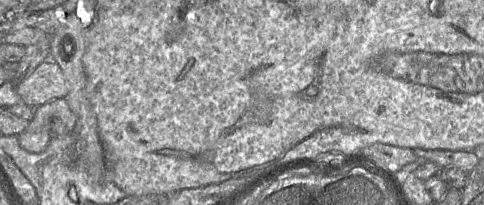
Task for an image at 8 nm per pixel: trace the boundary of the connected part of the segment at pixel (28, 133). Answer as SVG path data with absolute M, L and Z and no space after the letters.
M65 98L54 99L35 109L27 129L18 135L20 146L30 153L43 152L51 138L51 123L54 118L61 119L68 131L73 131L76 117L67 101Z

